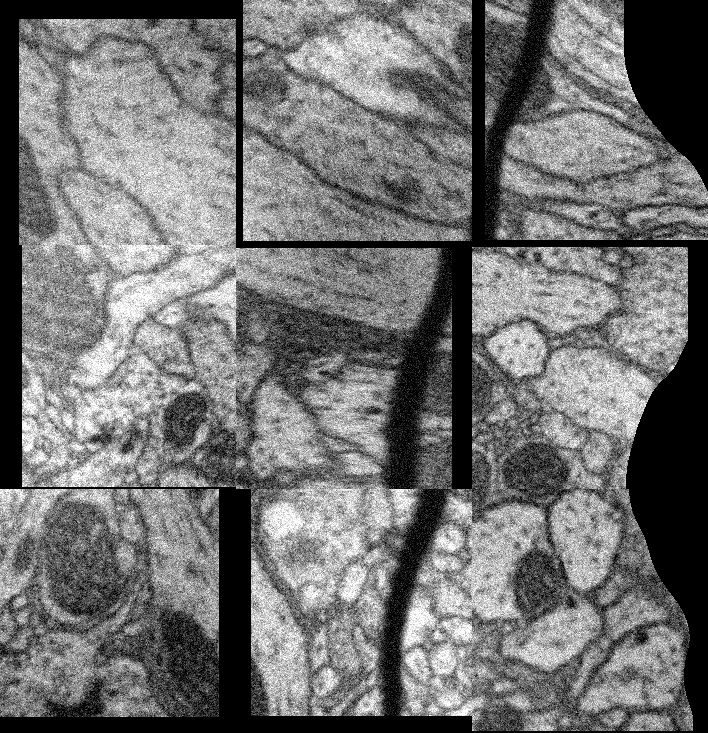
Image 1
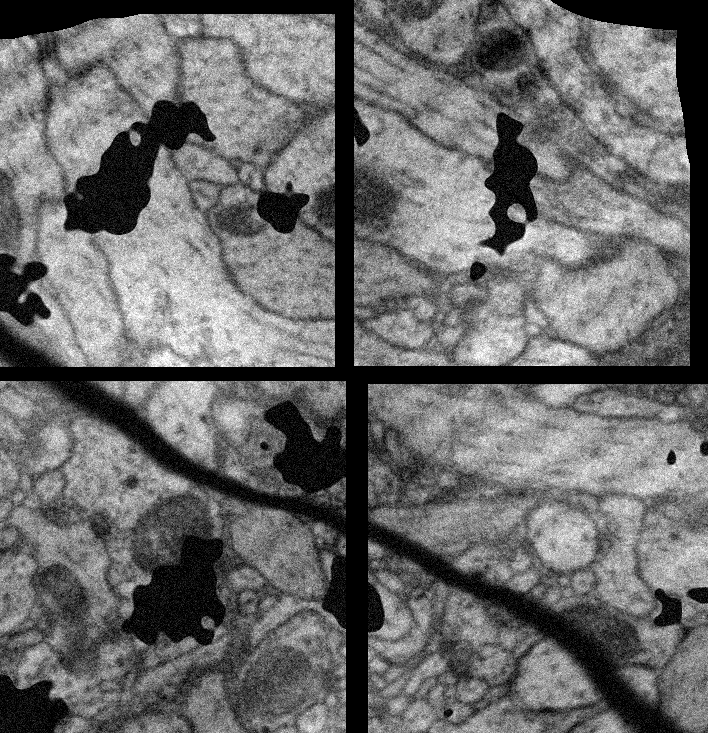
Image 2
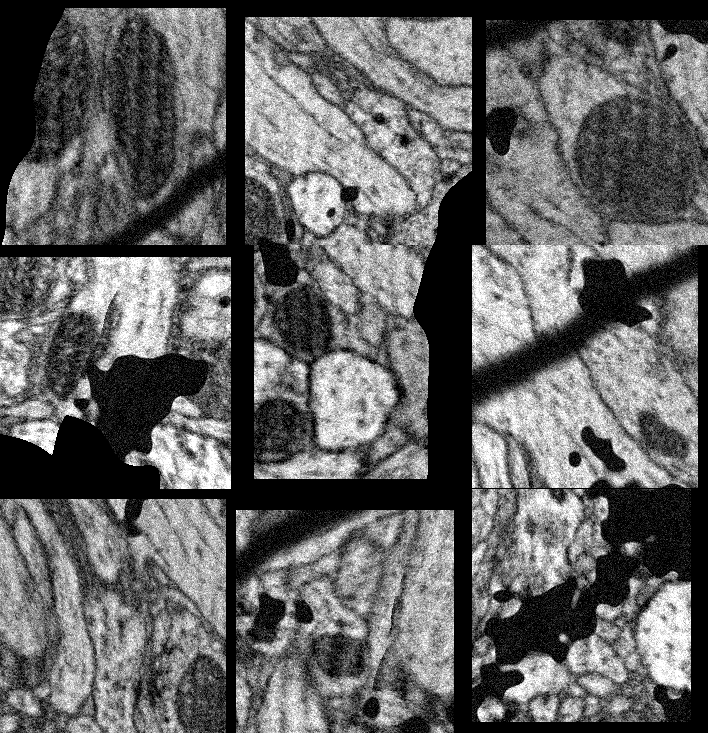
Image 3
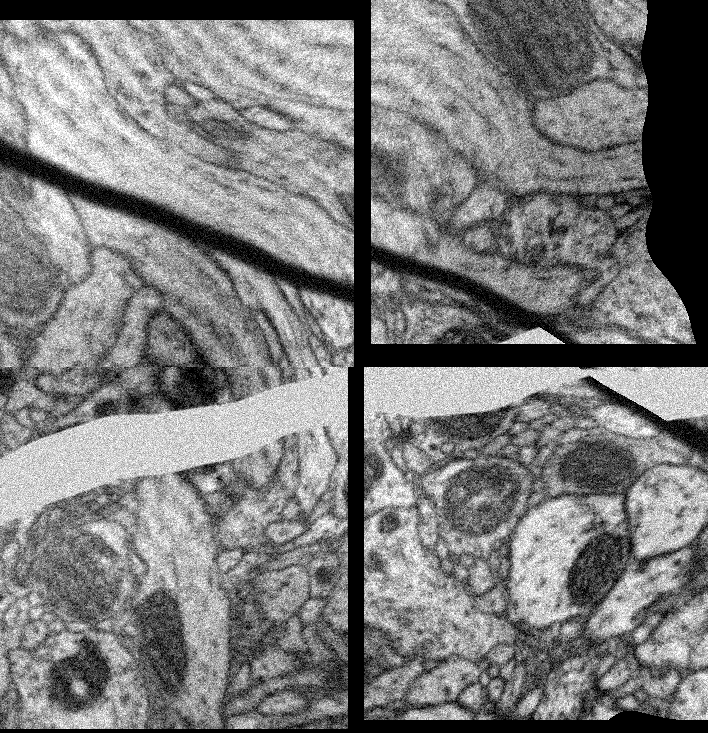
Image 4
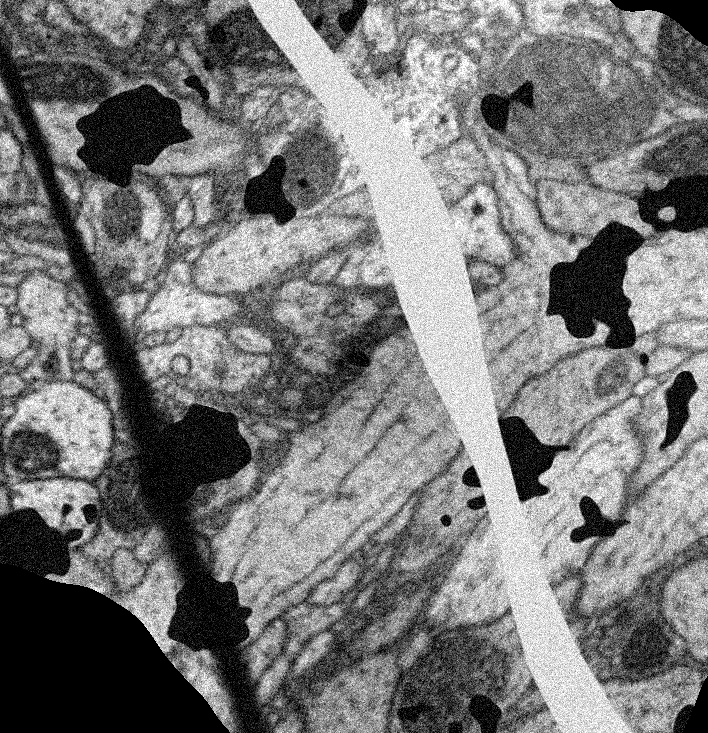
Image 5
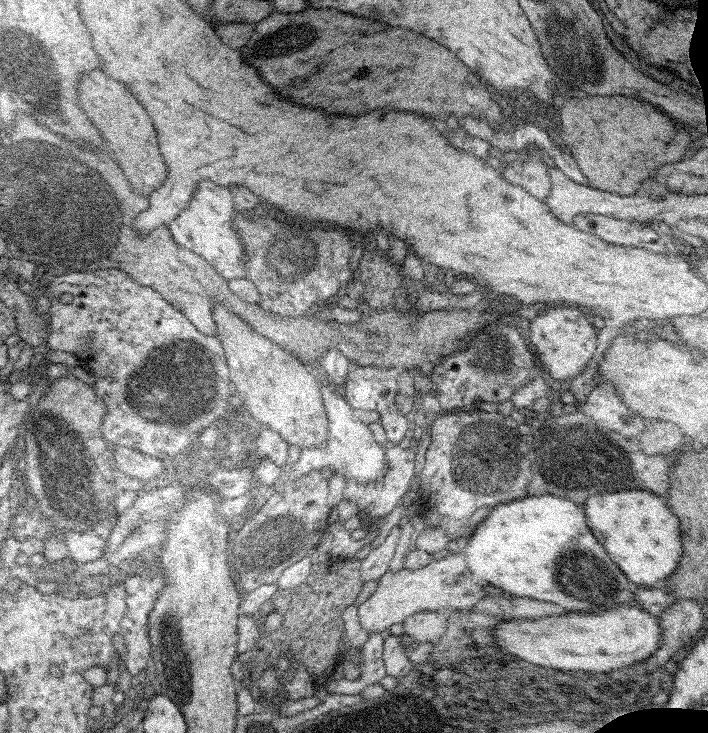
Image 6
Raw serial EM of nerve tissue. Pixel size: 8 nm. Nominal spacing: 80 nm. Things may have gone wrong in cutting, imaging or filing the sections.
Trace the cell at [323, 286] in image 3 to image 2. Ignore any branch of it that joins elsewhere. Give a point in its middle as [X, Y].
[617, 573]

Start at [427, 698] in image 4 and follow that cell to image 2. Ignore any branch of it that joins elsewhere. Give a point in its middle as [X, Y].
[493, 732]

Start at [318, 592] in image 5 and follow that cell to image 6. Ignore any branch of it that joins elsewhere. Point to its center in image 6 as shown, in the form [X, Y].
[534, 175]

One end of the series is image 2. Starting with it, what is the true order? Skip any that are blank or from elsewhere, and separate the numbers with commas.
2, 6, 5, 1, 3, 4

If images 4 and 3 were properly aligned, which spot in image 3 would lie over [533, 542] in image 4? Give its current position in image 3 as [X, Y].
[672, 607]

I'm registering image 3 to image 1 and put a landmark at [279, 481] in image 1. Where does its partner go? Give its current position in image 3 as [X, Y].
[56, 732]

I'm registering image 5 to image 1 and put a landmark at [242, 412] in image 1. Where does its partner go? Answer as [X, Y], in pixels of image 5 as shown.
[235, 285]

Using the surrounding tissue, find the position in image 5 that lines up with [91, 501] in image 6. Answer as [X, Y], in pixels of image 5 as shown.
[242, 53]

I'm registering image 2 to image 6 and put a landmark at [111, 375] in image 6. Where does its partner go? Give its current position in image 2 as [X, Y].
[120, 528]

